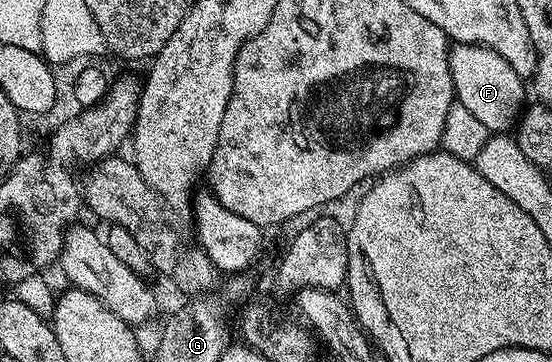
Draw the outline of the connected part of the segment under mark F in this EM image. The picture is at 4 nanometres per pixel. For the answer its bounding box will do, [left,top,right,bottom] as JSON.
[449,43,525,133]

